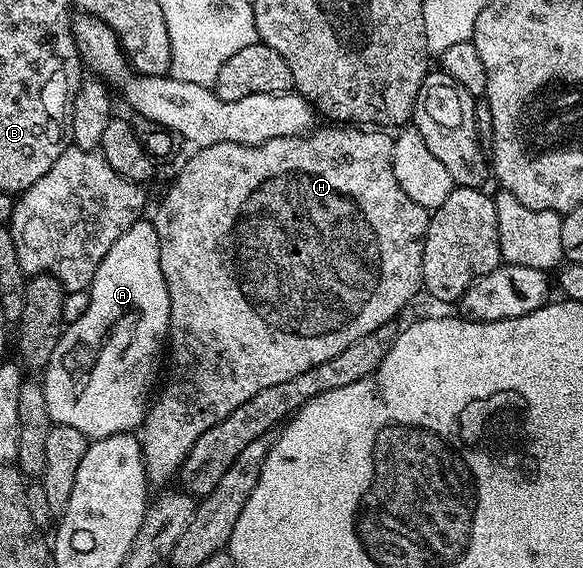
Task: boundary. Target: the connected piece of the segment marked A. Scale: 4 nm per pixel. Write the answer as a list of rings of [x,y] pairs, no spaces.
[[[140,218],[117,238],[117,242],[113,242],[109,254],[105,254],[101,266],[97,266],[89,291],[91,297],[89,306],[85,306],[85,314],[64,327],[57,350],[53,350],[41,373],[41,383],[52,425],[73,426],[73,430],[81,430],[88,441],[93,441],[118,432],[134,433],[142,425],[152,395],[151,375],[155,372],[155,359],[165,348],[171,313],[169,286],[165,274],[161,274],[161,250],[157,230],[150,219]]]

